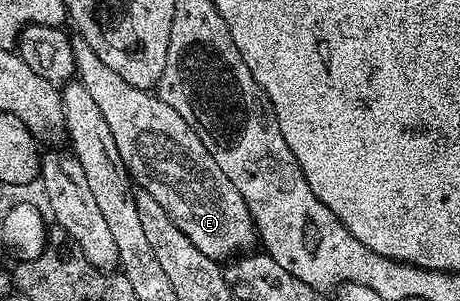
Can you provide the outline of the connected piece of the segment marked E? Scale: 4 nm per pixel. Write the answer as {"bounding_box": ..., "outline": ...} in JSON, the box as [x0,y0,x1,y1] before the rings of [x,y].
{"bounding_box":[72,36,258,263],"outline":[[[73,36],[72,46],[75,76],[90,91],[95,105],[102,111],[132,181],[143,192],[158,199],[166,215],[178,223],[182,235],[211,261],[224,263],[241,251],[251,250],[258,238],[250,211],[242,195],[238,195],[238,187],[226,179],[222,167],[214,163],[210,151],[206,151],[190,123],[155,92],[130,87],[122,75],[106,67],[106,63],[94,55],[94,47],[90,47],[86,39]]]}

